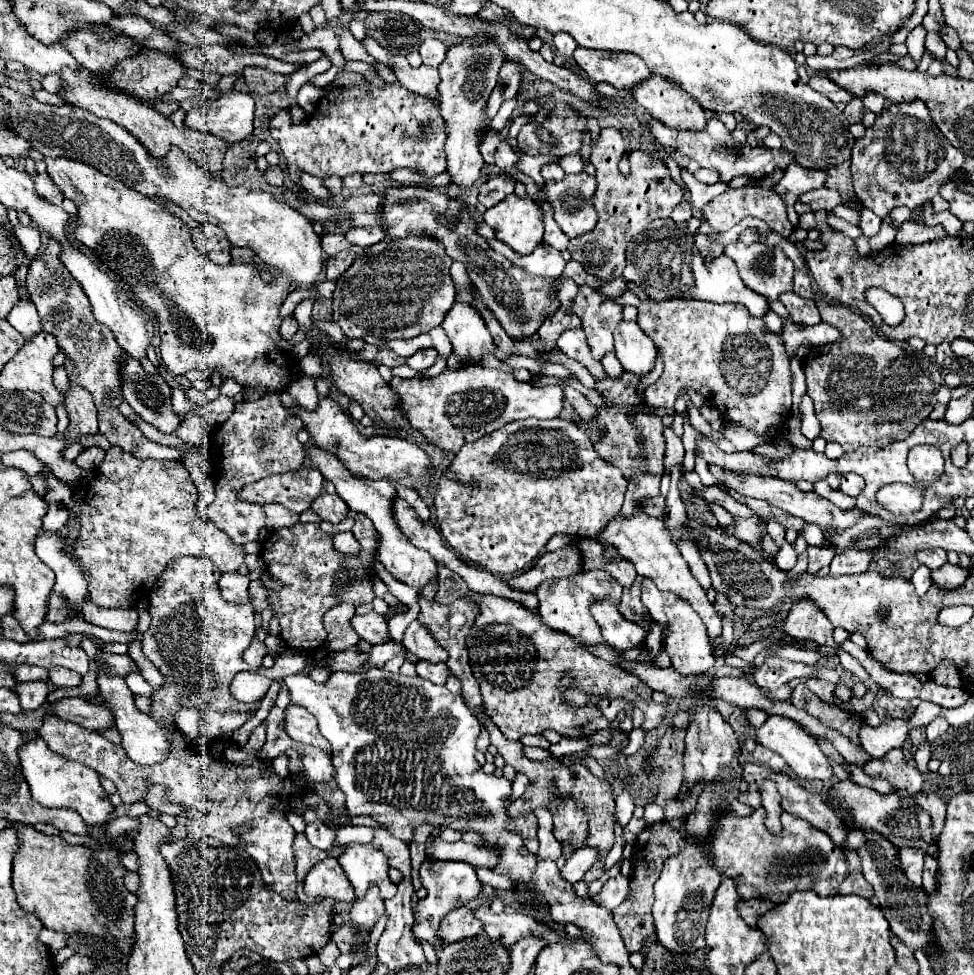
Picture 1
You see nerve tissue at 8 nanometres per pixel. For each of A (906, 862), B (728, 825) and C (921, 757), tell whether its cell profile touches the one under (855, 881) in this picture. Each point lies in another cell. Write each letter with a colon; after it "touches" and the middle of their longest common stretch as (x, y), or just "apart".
A: apart
B: touches (846, 871)
C: apart

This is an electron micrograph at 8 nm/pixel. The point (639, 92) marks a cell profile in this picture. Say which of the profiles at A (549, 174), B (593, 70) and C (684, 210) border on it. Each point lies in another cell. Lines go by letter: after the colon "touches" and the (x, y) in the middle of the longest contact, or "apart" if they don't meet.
A: apart
B: touches (639, 82)
C: apart

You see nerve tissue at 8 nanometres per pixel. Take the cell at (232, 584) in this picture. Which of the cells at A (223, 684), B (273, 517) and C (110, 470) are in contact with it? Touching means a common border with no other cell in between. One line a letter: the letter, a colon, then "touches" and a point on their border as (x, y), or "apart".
A: touches (226, 599)
B: apart
C: touches (229, 572)

